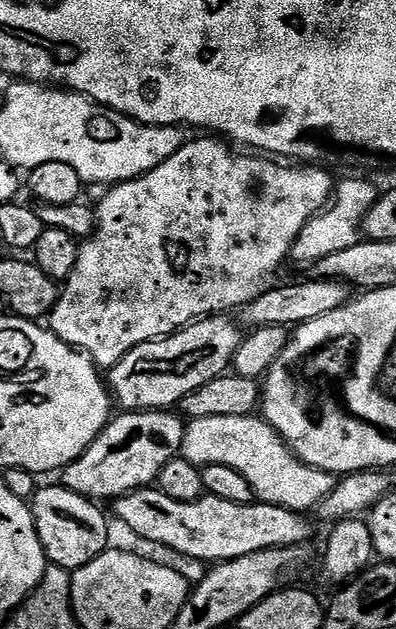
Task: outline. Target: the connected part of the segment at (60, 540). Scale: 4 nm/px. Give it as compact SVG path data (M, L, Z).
M38 487L33 495L31 507L35 530L39 534L39 542L43 546L45 559L49 564L76 570L87 566L87 562L99 558L99 554L103 554L110 547L109 520L101 513L100 503L75 494L70 488L56 487Z

